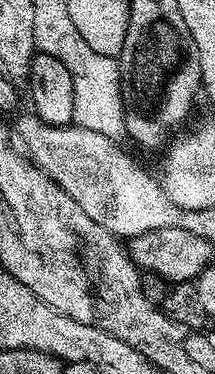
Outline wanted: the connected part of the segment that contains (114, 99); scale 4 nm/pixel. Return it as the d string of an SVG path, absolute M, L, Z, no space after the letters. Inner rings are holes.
M56 42L56 46L60 46L60 50L68 50L68 54L60 54L60 60L68 58L66 68L70 68L70 76L74 80L73 123L82 128L90 128L90 132L102 132L102 136L123 139L126 131L119 61L94 52L94 48L85 42Z

